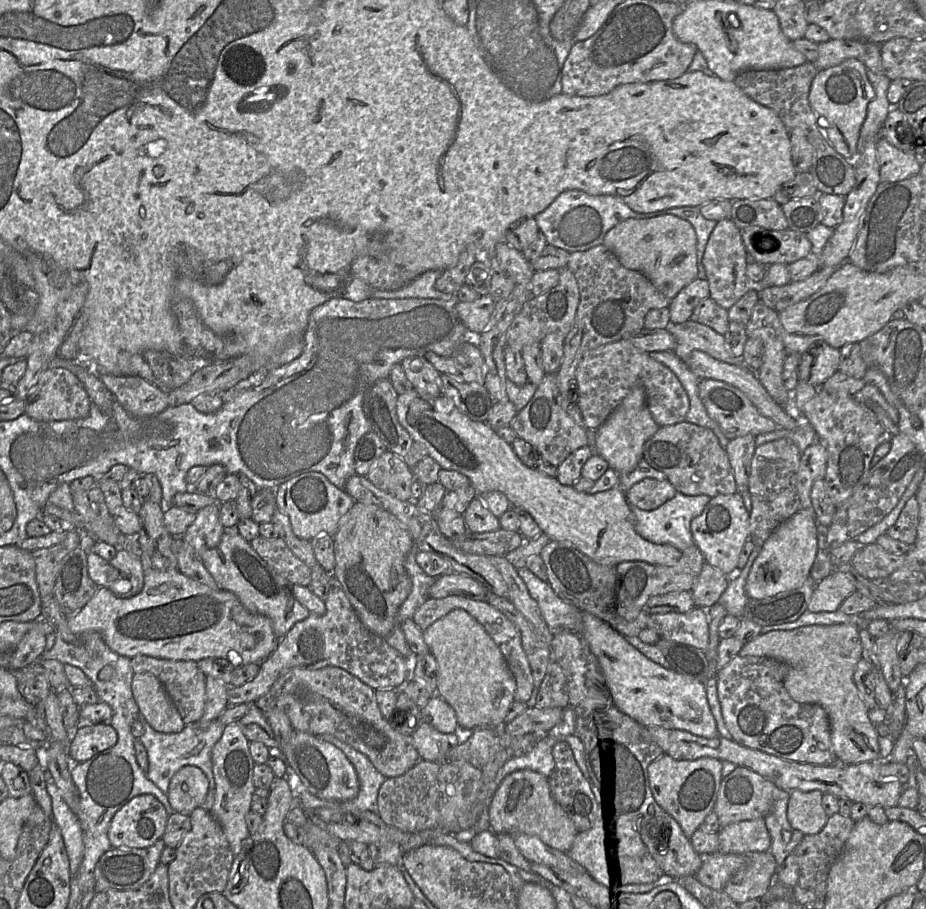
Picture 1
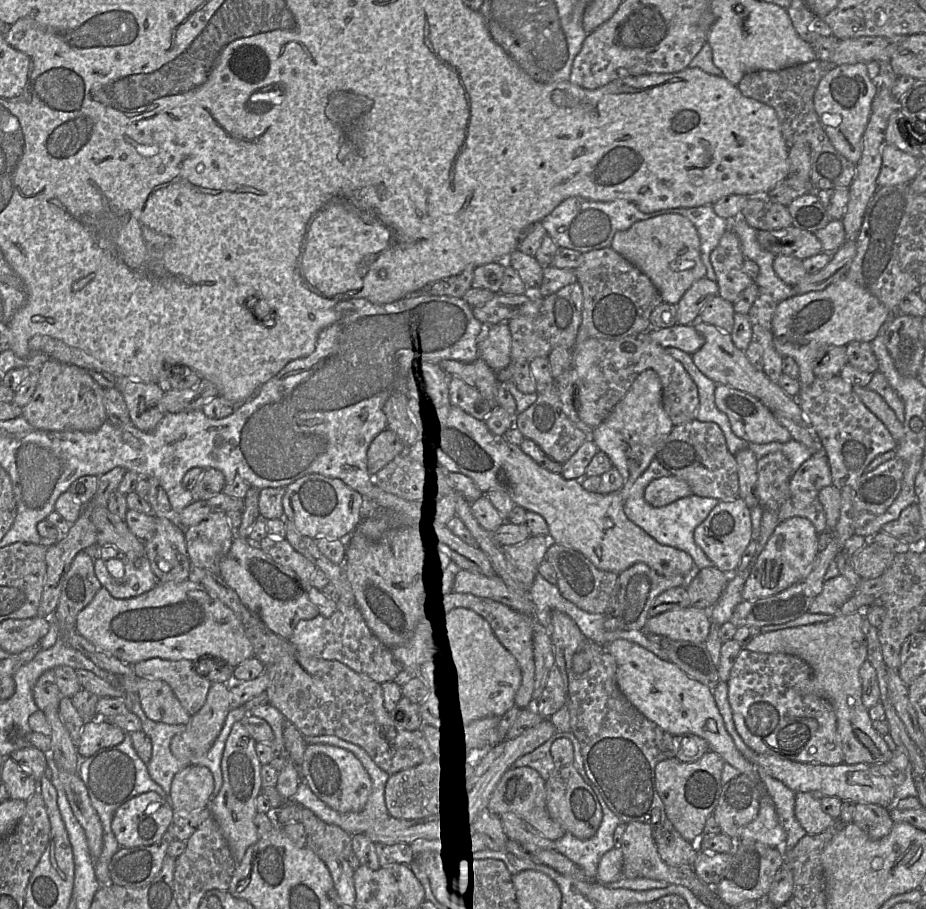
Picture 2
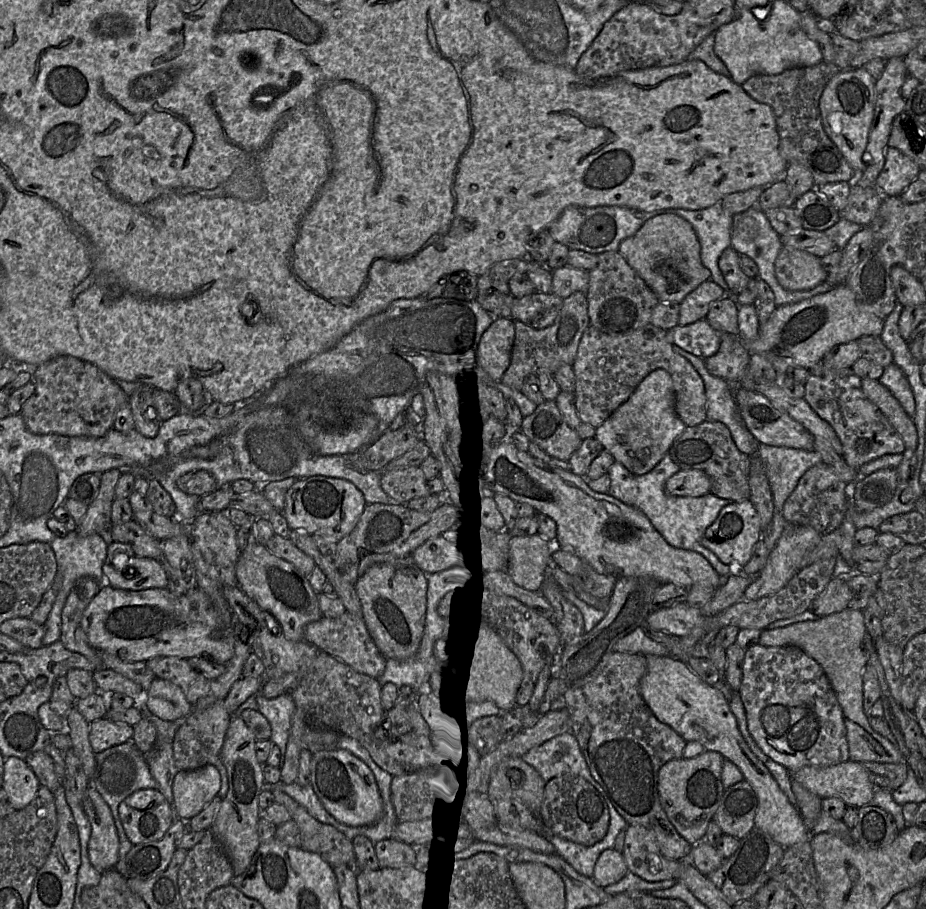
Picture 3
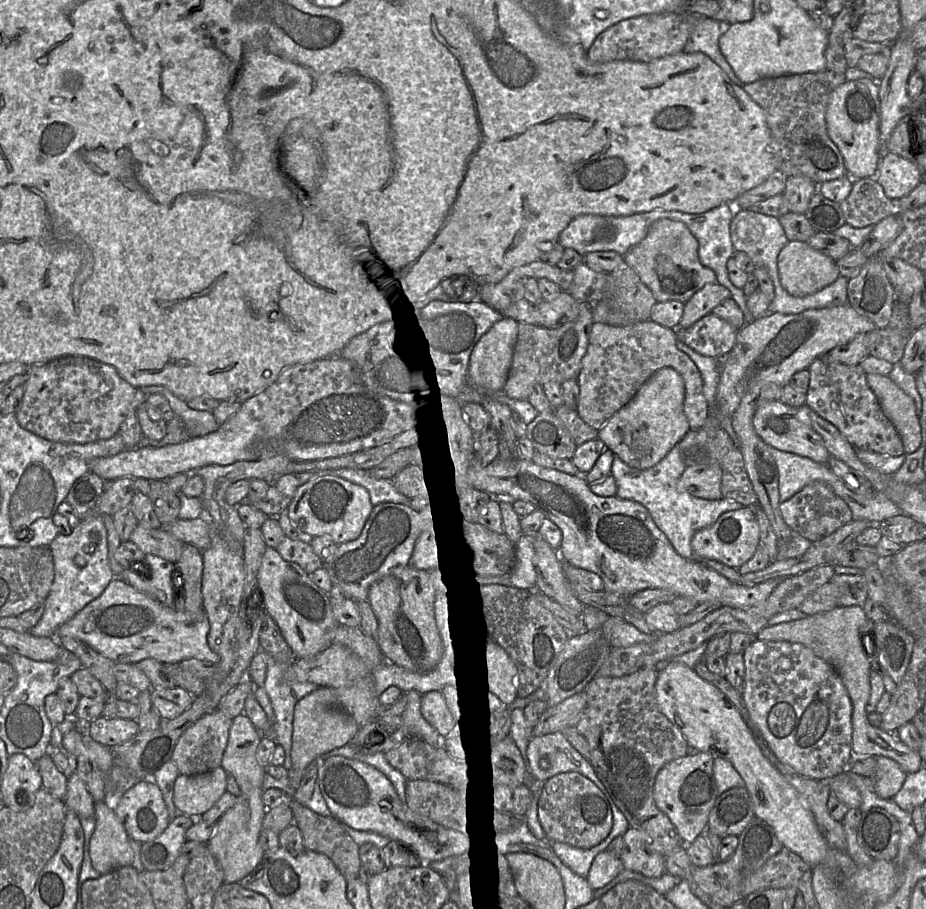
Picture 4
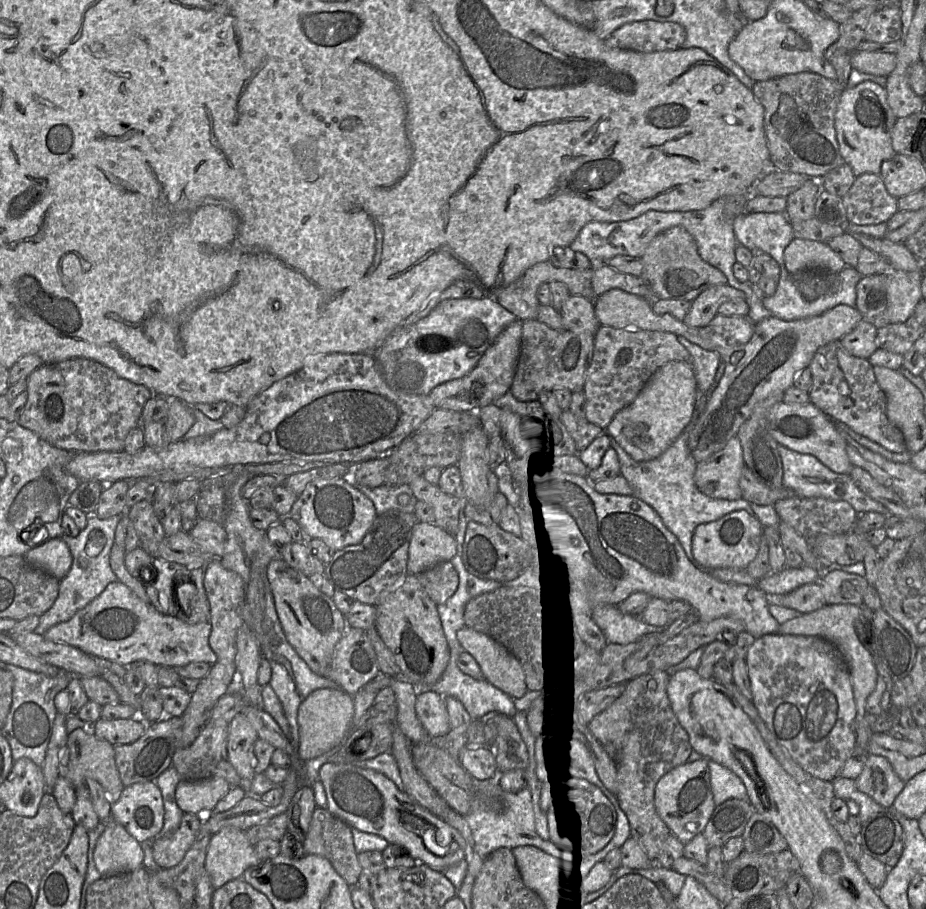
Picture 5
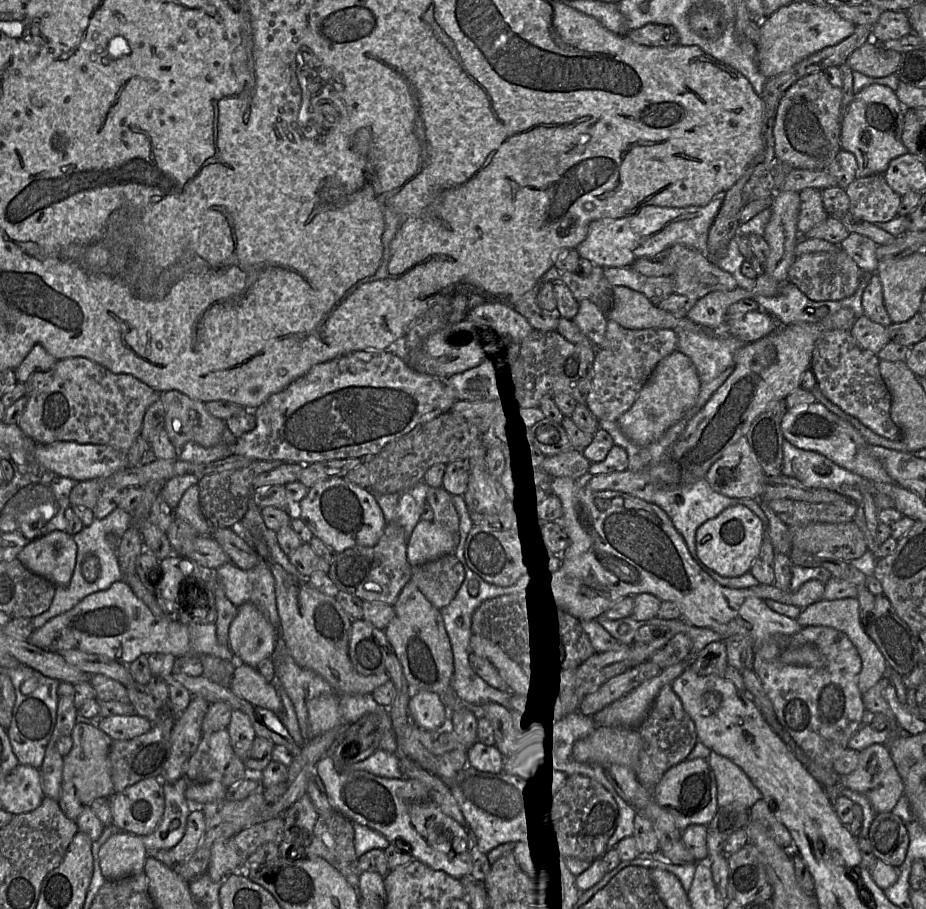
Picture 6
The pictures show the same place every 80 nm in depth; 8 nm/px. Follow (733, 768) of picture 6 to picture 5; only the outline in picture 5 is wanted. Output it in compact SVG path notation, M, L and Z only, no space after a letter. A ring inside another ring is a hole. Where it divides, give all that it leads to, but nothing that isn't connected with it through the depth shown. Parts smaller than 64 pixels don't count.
M710 760L708 764L716 805L731 798L749 799L747 789L738 775L716 761Z

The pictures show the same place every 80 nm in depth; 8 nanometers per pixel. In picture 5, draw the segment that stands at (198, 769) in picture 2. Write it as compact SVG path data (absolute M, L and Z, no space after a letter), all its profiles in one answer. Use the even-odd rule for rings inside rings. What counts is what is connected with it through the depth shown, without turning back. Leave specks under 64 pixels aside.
M222 777L192 781L181 779L175 791L175 800L184 813L206 815L231 786Z

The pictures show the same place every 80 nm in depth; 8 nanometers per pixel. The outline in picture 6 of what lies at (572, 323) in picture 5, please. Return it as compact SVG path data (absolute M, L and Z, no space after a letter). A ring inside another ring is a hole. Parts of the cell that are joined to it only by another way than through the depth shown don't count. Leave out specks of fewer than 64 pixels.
M586 299L579 301L579 310L572 321L594 345L608 347L606 339L608 318L593 302Z

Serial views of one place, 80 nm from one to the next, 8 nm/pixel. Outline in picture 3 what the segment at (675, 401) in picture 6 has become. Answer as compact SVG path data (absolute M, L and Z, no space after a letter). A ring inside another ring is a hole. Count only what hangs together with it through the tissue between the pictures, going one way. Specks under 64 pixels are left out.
M663 369L650 372L636 387L631 396L621 404L599 427L597 439L632 474L650 472L666 455L673 442L685 430L685 423L675 411L675 393L671 375Z

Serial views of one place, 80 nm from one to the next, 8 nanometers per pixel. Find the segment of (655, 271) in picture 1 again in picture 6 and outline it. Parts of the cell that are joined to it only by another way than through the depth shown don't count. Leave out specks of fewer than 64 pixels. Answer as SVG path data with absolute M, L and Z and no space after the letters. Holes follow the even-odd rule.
M676 244L658 255L664 255L672 267L674 294L699 299L714 291L731 291L738 287L734 277L710 261L708 255L682 244Z

